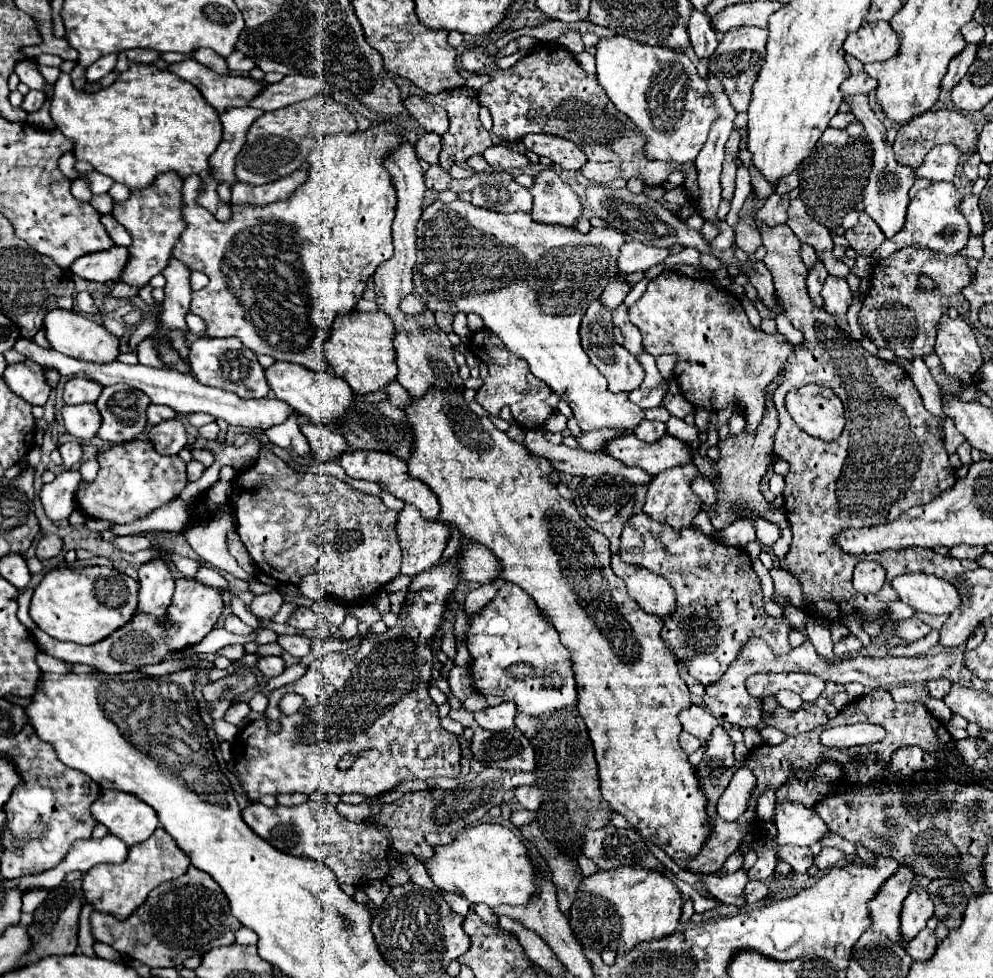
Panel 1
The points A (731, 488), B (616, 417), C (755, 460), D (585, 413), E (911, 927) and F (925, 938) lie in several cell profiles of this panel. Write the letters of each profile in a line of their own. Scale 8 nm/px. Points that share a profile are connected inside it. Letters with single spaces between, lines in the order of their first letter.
A C
B D
E
F

